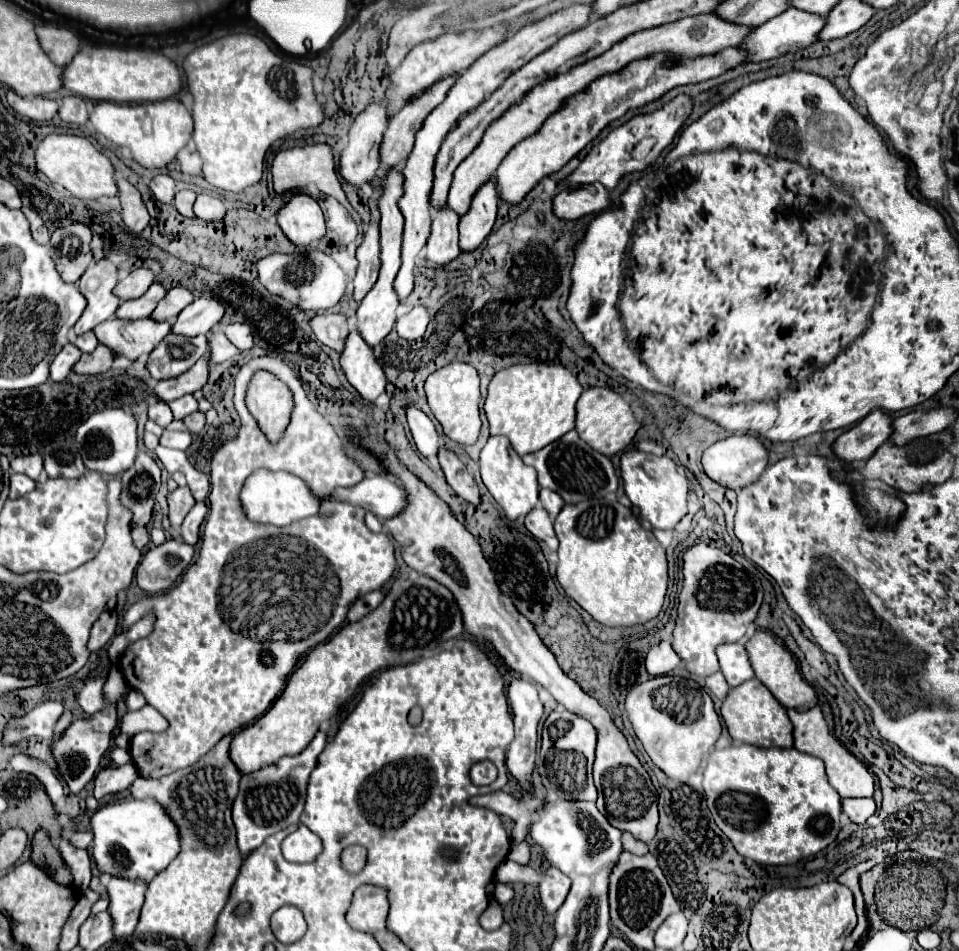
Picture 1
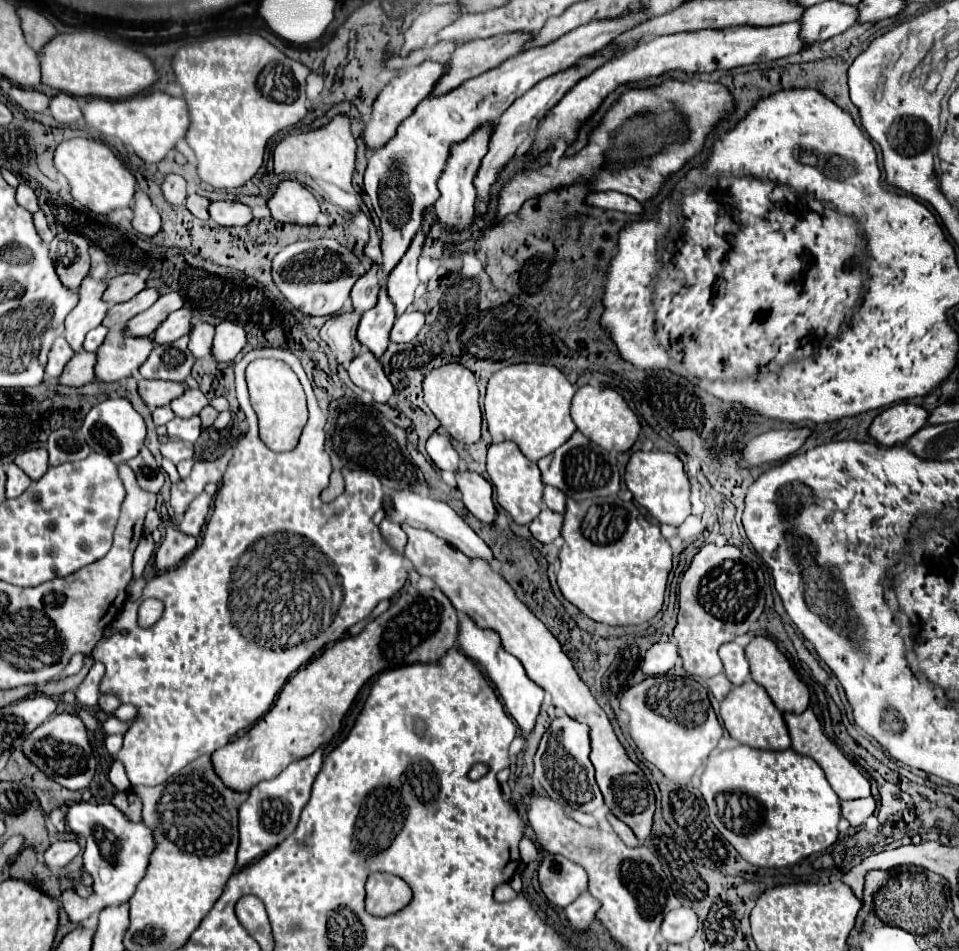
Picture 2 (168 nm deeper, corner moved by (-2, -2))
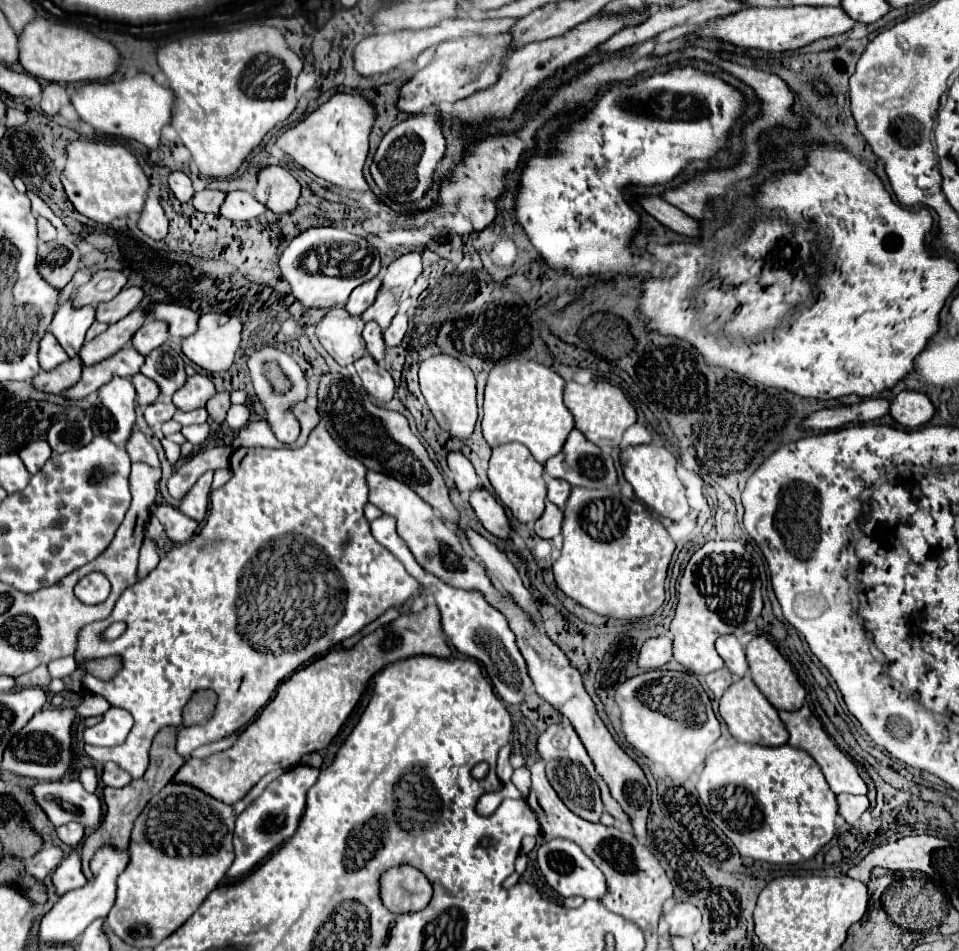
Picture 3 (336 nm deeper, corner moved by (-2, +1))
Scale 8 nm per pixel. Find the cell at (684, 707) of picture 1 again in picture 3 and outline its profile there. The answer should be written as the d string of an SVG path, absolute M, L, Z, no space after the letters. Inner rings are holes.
M647 671L623 685L615 693L621 709L625 739L653 763L665 767L667 775L687 779L707 757L707 749L719 739L721 725L711 701L695 675L683 671Z

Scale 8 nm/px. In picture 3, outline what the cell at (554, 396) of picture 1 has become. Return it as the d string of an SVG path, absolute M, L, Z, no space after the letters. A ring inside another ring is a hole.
M501 359L489 373L483 403L483 435L491 447L517 441L523 443L541 465L557 455L571 433L573 415L563 403L565 381L553 369L518 359Z

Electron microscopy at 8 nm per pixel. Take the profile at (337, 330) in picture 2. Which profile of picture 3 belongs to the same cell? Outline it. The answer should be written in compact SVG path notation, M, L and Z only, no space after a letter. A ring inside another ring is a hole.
M331 309L317 323L317 337L325 351L339 363L349 365L367 353L365 341L361 337L363 331L361 315L351 315L345 309Z

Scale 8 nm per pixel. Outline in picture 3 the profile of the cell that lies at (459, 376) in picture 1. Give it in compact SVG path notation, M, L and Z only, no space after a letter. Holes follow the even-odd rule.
M435 355L421 363L419 367L419 383L421 383L421 393L437 419L439 427L451 433L453 437L467 439L471 437L475 423L477 423L477 401L475 401L475 377L473 371L463 365L455 357L447 355Z

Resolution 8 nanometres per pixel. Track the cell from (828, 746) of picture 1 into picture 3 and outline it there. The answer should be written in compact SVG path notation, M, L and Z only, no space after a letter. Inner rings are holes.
M803 705L799 711L793 711L793 713L789 713L789 711L779 711L779 717L781 717L781 721L785 723L785 727L787 727L787 731L789 731L789 745L807 751L807 753L819 763L819 767L821 767L821 771L823 771L823 775L825 775L825 779L827 779L827 783L829 783L829 787L831 787L831 791L833 791L835 795L839 795L839 793L867 795L867 785L865 785L865 781L861 779L861 775L859 775L859 771L857 771L857 765L855 765L847 755L843 755L843 753L839 751L839 747L837 747L837 745L833 743L833 739L825 733L823 725L815 719L815 715L811 713L811 709L809 709L807 705Z

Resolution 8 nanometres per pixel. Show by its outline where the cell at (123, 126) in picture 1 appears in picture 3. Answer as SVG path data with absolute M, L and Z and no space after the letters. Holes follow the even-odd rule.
M139 73L135 77L123 77L115 81L103 83L83 83L71 97L73 107L97 133L117 135L125 139L135 139L149 149L159 147L161 129L171 123L175 95L169 87L155 83L155 79L147 73Z

